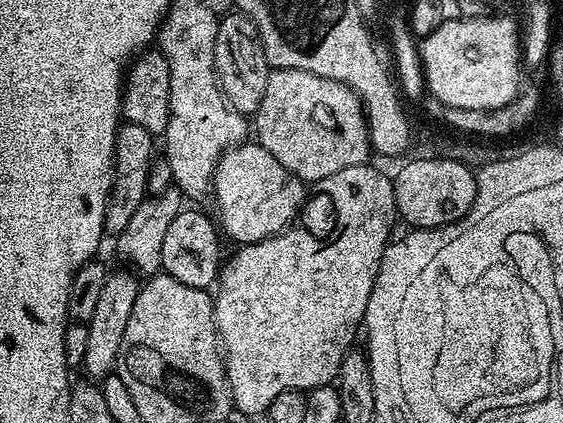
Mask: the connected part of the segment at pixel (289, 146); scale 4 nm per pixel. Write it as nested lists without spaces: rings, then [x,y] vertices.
[[[274,68],[267,78],[267,90],[263,90],[263,102],[255,113],[255,140],[271,154],[271,158],[277,159],[279,166],[283,166],[291,174],[295,174],[302,182],[319,182],[338,170],[347,170],[347,166],[359,166],[370,163],[371,149],[369,146],[369,129],[365,126],[365,109],[361,107],[361,99],[345,84],[335,82],[331,78],[319,78],[319,74],[311,74],[307,70],[295,70],[294,68]]]

